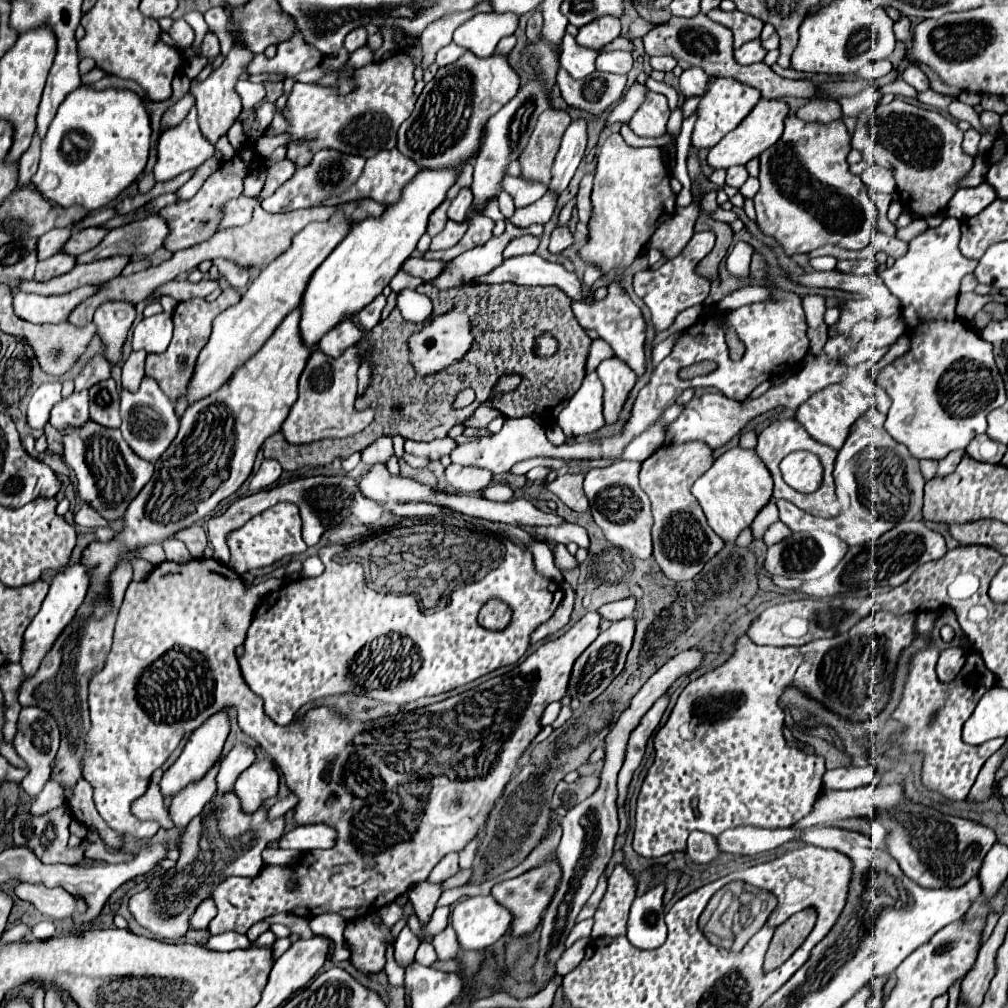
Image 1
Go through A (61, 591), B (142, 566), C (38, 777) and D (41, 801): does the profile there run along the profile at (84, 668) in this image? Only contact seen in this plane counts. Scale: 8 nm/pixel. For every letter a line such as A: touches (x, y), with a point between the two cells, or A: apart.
A: touches (50, 648)
B: touches (132, 570)
C: touches (55, 722)
D: touches (60, 785)

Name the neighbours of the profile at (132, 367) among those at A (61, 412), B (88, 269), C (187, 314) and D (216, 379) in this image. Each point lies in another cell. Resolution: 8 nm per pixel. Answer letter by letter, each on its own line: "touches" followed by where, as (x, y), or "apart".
A: apart
B: apart
C: touches (144, 364)
D: apart

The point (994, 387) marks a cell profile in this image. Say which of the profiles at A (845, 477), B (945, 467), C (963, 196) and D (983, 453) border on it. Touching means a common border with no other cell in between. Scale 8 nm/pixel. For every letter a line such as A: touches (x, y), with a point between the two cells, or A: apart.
A: touches (899, 442)
B: touches (949, 453)
C: touches (953, 216)
D: touches (974, 438)

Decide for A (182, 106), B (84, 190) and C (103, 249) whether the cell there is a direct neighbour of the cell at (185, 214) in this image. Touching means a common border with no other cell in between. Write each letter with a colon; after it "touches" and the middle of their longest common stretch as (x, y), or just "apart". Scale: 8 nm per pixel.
A: apart
B: apart
C: touches (168, 225)

